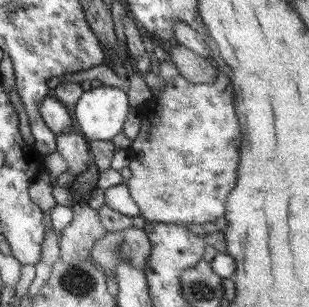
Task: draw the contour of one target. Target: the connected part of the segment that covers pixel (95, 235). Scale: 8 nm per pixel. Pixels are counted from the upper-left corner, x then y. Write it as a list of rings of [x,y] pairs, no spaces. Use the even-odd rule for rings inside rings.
[[[75,203],[72,207],[74,220],[61,231],[59,259],[70,265],[89,260],[94,242],[106,231],[98,218],[98,211],[88,204]]]

